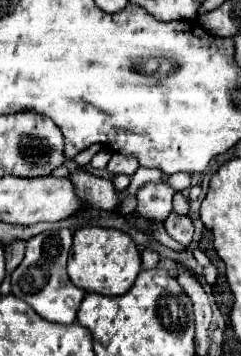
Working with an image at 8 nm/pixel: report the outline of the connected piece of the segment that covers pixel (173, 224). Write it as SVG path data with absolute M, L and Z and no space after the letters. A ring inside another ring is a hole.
M170 213L170 217L166 219L166 233L176 239L182 245L190 245L192 243L192 233L194 233L194 225L190 217L182 217L178 213Z

